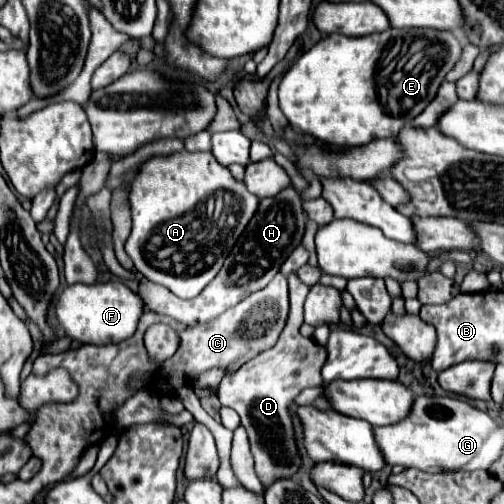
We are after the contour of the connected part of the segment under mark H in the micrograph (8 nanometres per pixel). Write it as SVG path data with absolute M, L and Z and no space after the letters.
M287 188L275 198L261 200L251 224L241 234L241 238L233 246L233 250L229 252L223 268L203 288L203 292L199 296L195 296L191 300L183 300L183 298L177 298L175 294L171 294L165 286L159 286L159 284L145 280L145 278L139 284L139 296L145 300L145 304L151 312L171 316L173 320L183 322L185 326L209 322L211 318L217 318L227 308L239 304L249 294L265 288L269 284L269 280L279 272L283 260L301 242L303 232L305 232L305 212L301 206L299 192L293 188Z

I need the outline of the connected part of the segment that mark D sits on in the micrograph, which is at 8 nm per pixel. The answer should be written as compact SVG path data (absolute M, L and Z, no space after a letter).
M289 274L289 298L291 310L287 324L277 340L277 344L259 354L257 358L243 364L235 374L229 374L219 384L219 402L223 406L233 408L241 416L241 424L247 428L251 454L255 458L255 472L261 478L263 486L269 486L277 478L291 476L299 470L301 458L297 454L297 446L293 440L293 424L289 414L289 404L293 404L295 396L303 388L313 388L323 384L321 368L327 360L327 348L317 344L313 338L305 338L299 334L299 326L303 324L303 302L307 298L309 286L299 282L297 274Z

